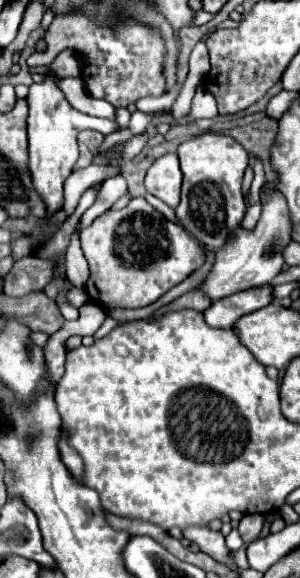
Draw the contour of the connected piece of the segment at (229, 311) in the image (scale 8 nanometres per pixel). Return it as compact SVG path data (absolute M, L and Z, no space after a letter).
M273 286L251 288L245 292L231 294L229 298L215 300L205 312L205 322L215 328L231 328L239 316L255 312L273 300Z

